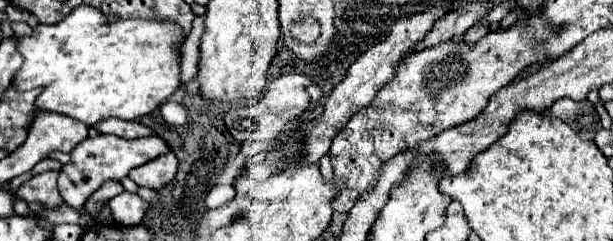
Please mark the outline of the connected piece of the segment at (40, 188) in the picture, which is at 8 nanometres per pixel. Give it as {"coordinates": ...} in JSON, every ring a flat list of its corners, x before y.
{"coordinates":[[48,171,48,173,40,173,32,179,28,179,18,191,16,197,24,199,26,203,30,201,42,201,44,207,58,207,62,205,62,197,58,193,56,187,56,179,58,179,58,171]]}

